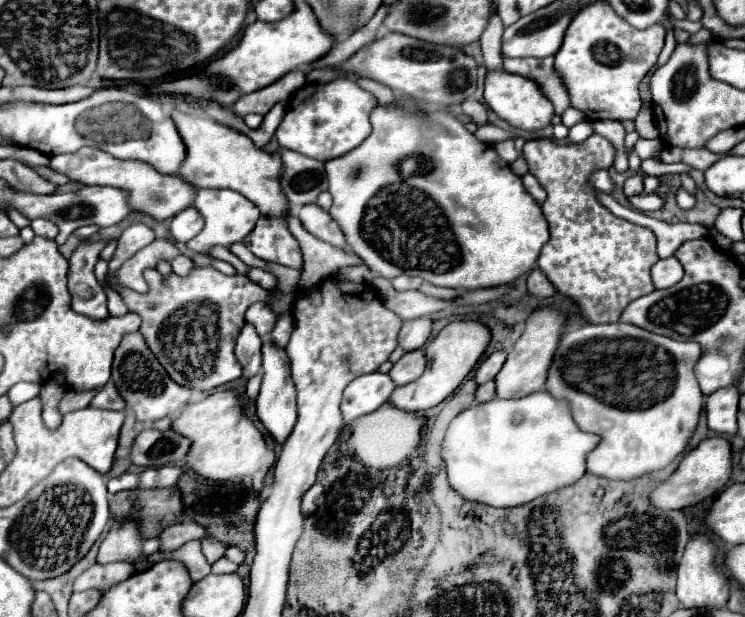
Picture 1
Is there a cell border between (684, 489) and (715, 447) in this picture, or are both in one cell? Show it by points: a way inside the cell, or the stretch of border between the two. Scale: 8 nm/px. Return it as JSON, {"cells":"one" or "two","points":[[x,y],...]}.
{"cells":"one","points":[[708,474]]}

